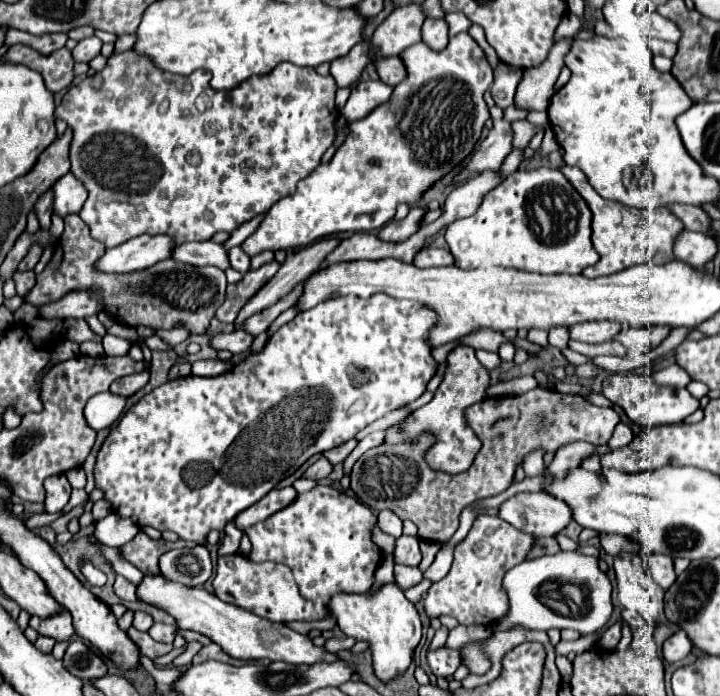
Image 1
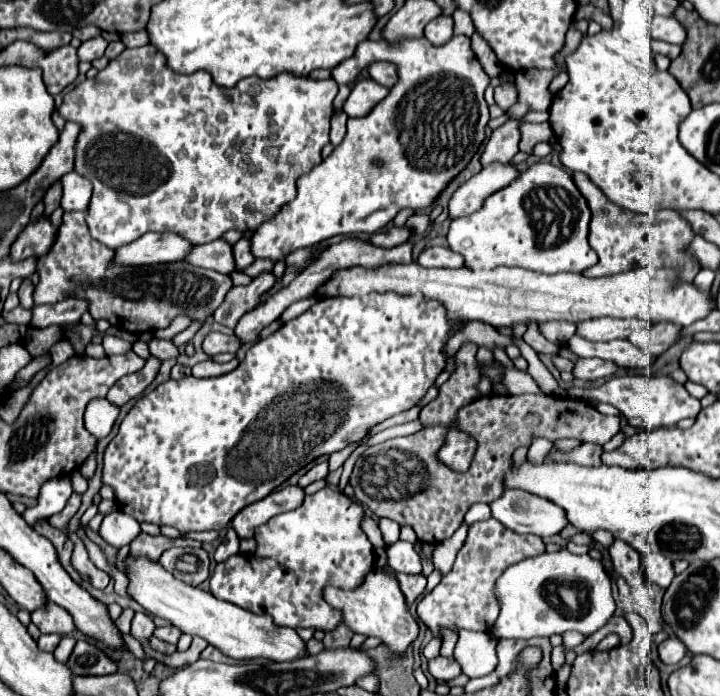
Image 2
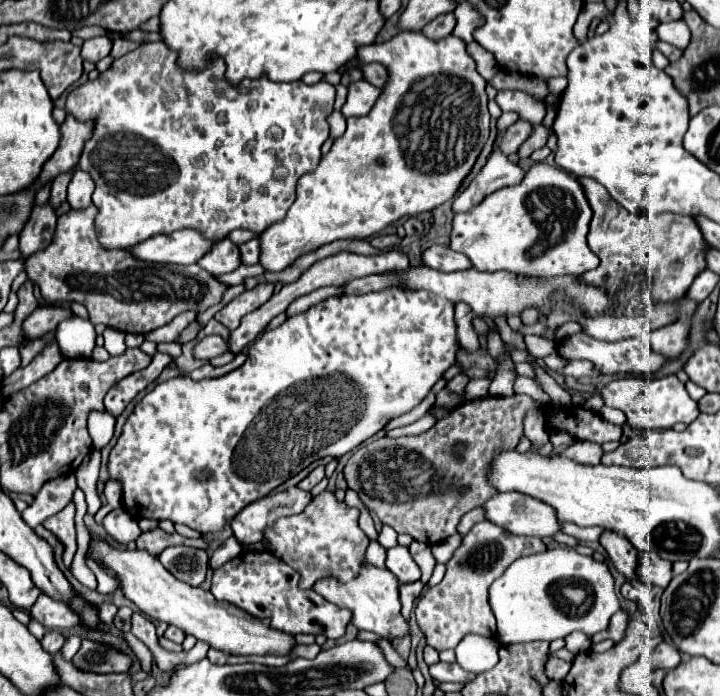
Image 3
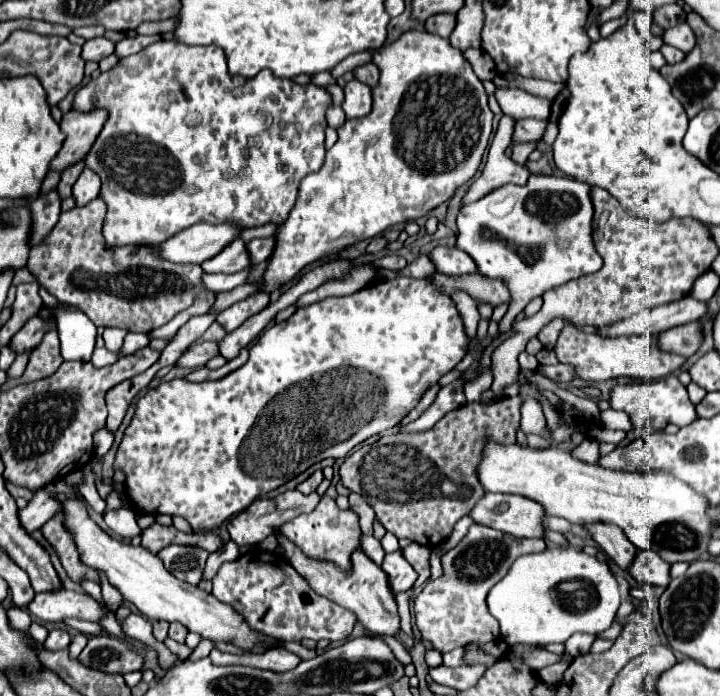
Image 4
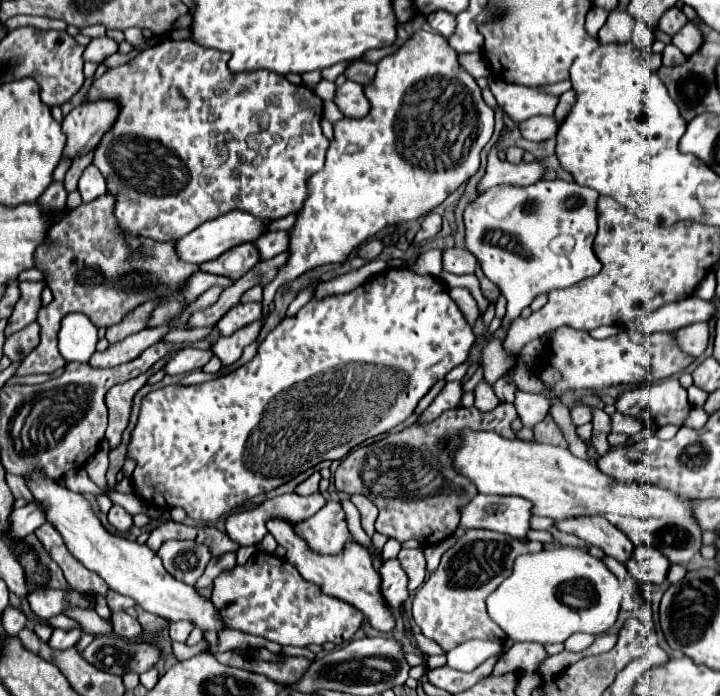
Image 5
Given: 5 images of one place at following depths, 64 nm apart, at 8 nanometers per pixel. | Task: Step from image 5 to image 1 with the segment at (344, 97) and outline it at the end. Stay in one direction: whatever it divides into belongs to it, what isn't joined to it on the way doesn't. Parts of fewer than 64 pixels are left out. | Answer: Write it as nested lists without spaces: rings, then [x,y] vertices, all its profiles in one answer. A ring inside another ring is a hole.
[[[370,80],[370,82],[358,82],[352,88],[352,94],[342,110],[342,114],[346,116],[348,122],[360,120],[364,116],[368,116],[376,106],[388,102],[392,94],[392,88],[380,80]]]

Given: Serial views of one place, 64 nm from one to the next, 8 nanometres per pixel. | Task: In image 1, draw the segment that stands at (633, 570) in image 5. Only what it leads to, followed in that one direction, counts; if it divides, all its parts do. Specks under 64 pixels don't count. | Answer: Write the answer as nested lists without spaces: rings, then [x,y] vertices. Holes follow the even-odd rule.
[[[650,554],[648,556],[648,572],[654,578],[654,582],[658,586],[662,586],[664,590],[668,590],[672,586],[672,582],[676,580],[672,558],[664,556],[664,554]]]

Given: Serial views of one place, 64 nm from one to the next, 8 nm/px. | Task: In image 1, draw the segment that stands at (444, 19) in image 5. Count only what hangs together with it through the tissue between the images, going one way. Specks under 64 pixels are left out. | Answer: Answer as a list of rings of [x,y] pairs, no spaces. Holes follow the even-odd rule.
[[[428,18],[422,26],[422,40],[432,48],[432,50],[442,50],[448,44],[448,24],[446,20],[434,20]]]

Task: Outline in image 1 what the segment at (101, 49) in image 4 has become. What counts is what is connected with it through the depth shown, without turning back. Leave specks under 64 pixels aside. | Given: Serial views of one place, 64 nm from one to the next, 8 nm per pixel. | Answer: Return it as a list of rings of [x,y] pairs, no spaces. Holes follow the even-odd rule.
[[[90,36],[78,42],[78,46],[72,50],[72,56],[76,62],[90,62],[100,54],[100,48],[102,48],[102,40],[96,36]]]

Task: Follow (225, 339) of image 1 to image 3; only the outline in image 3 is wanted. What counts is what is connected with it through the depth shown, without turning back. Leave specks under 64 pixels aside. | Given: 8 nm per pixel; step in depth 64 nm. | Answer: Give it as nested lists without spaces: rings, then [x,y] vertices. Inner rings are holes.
[[[206,336],[194,346],[192,356],[198,358],[198,360],[210,360],[210,358],[220,356],[224,352],[226,352],[226,340],[224,338],[220,338],[220,336]]]

